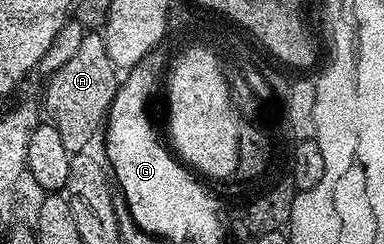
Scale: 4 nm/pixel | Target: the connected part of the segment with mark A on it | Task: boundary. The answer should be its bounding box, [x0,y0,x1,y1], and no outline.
[44,30,120,152]

